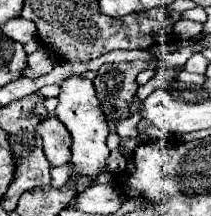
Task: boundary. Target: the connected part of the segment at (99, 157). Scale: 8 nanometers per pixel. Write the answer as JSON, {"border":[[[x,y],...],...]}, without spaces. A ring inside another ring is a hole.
{"border":[[[74,76],[66,82],[62,82],[60,88],[62,88],[62,92],[58,96],[60,104],[56,108],[56,118],[68,128],[68,132],[72,136],[72,144],[70,144],[72,174],[68,178],[68,186],[72,186],[76,190],[76,194],[80,194],[94,184],[94,180],[100,172],[106,170],[106,162],[108,162],[108,154],[110,154],[110,150],[106,146],[108,124],[100,110],[100,102],[96,98],[96,92],[94,92],[94,86],[90,80],[84,80],[82,76]]]}

